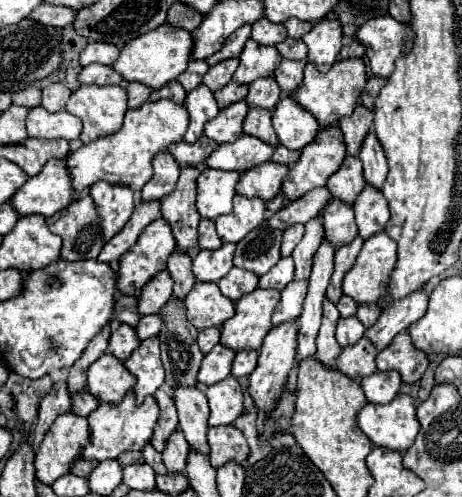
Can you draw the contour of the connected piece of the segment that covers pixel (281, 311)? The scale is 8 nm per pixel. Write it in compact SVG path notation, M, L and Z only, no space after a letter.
M292 280L284 290L276 314L272 316L272 324L278 326L288 320L296 320L302 312L302 302L308 292L308 280Z

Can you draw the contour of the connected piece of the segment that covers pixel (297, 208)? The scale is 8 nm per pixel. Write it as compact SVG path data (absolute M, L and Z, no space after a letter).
M314 188L304 198L298 198L294 202L290 202L288 206L280 208L268 220L268 226L278 228L278 230L286 230L292 224L306 224L308 220L316 218L322 212L322 208L326 206L328 198L330 198L328 188Z

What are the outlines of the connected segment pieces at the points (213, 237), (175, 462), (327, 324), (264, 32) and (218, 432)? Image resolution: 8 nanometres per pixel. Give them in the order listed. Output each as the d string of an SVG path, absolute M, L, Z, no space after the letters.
M202 220L198 226L198 246L200 248L208 248L208 250L216 250L222 246L222 240L216 234L214 228L214 220Z
M176 432L176 436L172 440L168 440L168 444L162 452L162 460L164 460L164 466L168 468L168 472L176 472L176 474L184 472L188 454L190 454L190 448L188 448L188 442L184 440L184 434Z
M324 300L324 318L322 318L322 326L320 326L320 332L318 332L318 338L316 338L316 344L318 344L318 360L328 366L328 368L336 368L336 360L342 352L342 348L338 346L336 338L334 338L334 332L336 332L336 322L340 318L340 312L336 306L332 306L330 300Z
M260 18L252 24L252 40L264 46L276 46L286 38L284 24L274 24L268 18Z
M232 424L210 428L208 442L210 442L210 448L212 448L210 464L214 468L220 468L228 460L236 460L236 462L242 464L248 458L248 452L250 452L248 444L246 444L246 438Z

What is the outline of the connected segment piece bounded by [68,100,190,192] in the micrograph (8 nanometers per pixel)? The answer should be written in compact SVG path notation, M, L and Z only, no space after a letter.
M148 100L136 110L128 110L124 124L116 134L100 136L90 144L84 144L68 156L68 172L74 180L74 188L80 192L86 186L92 186L98 180L126 184L132 190L140 192L142 186L152 178L152 160L158 152L168 150L170 144L182 140L188 128L190 116L184 104L172 100Z

